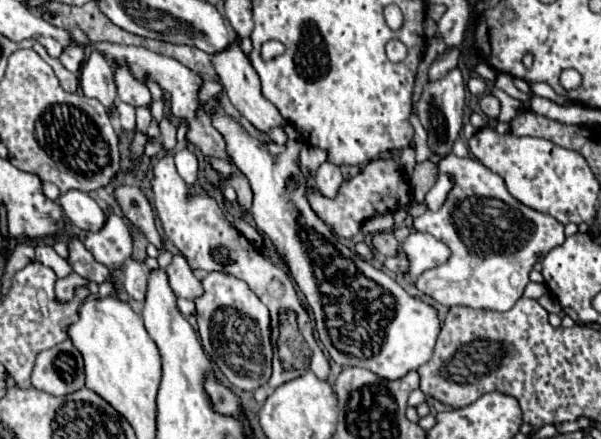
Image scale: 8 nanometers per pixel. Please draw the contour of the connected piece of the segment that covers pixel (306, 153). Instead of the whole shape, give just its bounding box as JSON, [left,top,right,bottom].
[299,144,327,178]

